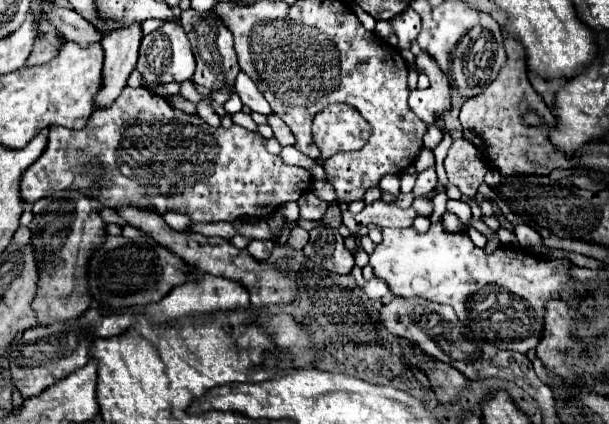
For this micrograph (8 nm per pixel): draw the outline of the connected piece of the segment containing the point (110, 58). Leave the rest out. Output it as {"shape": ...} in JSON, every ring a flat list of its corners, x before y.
{"shape":[[131,22,129,26,103,34,101,46,105,50,105,88,101,88,101,92,97,94,97,106,103,108,121,94,121,88,127,84,129,74,135,70,141,38,141,22]]}

